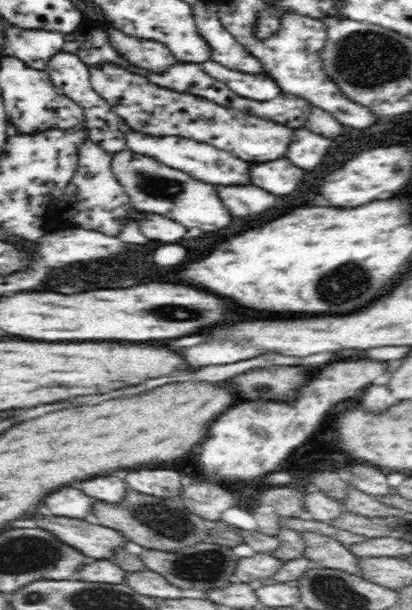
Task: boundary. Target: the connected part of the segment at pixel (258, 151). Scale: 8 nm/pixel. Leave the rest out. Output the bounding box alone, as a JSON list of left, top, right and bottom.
[89,63,294,162]

